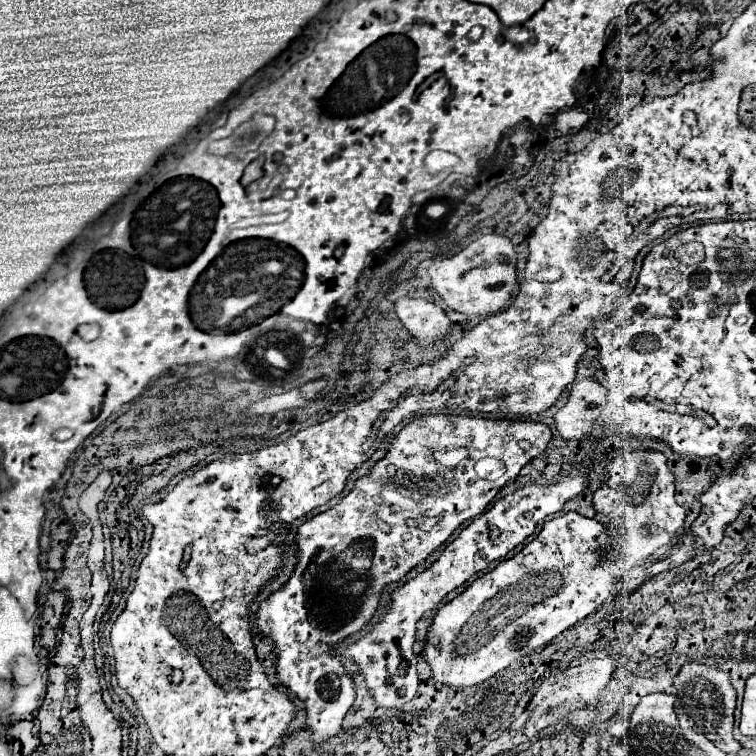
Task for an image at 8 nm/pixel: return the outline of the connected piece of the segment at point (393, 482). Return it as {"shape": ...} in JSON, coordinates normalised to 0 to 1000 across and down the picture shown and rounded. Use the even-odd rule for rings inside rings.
{"shape":[[[557,549],[557,552],[549,552],[525,578],[517,581],[517,589],[515,589],[515,597],[512,602],[491,620],[491,626],[480,634],[475,634],[467,644],[467,649],[454,657],[448,663],[448,668],[443,668],[443,673],[435,673],[430,679],[422,679],[411,687],[406,687],[398,697],[396,697],[396,705],[393,705],[393,726],[396,726],[396,742],[390,747],[390,755],[385,761],[385,766],[380,769],[380,774],[364,784],[356,787],[356,792],[345,800],[345,806],[340,808],[337,813],[337,821],[340,821],[340,829],[343,835],[351,840],[351,843],[358,843],[366,853],[366,896],[369,901],[382,909],[401,930],[403,930],[403,938],[406,938],[406,962],[409,967],[414,970],[414,980],[422,985],[427,980],[433,980],[435,975],[446,972],[446,967],[451,964],[451,956],[454,956],[454,948],[456,943],[464,938],[467,927],[470,927],[470,906],[467,906],[467,896],[459,890],[459,885],[454,882],[454,877],[446,869],[443,864],[443,856],[462,840],[467,837],[475,837],[478,832],[485,829],[485,824],[491,821],[491,816],[496,813],[499,803],[501,803],[501,792],[504,792],[504,782],[509,779],[509,774],[520,771],[520,769],[530,769],[544,753],[549,753],[552,747],[557,747],[578,724],[583,724],[597,708],[599,702],[615,692],[618,687],[626,687],[628,681],[639,679],[642,671],[652,663],[652,657],[660,652],[660,647],[681,634],[689,623],[689,618],[708,607],[710,602],[716,602],[724,591],[729,581],[729,570],[724,562],[718,560],[708,560],[708,557],[649,557],[649,554],[639,554],[639,552],[607,552],[607,549]],[[639,604],[655,604],[660,610],[665,610],[668,615],[668,626],[665,626],[665,636],[642,636],[642,634],[634,634],[631,626],[628,626],[628,612]]]}

